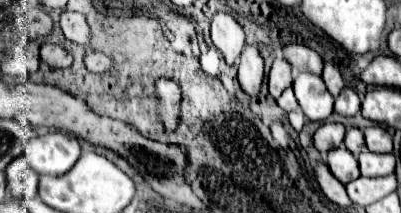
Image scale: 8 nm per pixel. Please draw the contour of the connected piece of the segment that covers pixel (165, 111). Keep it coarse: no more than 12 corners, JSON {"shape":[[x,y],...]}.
{"shape":[[157,79],[159,117],[169,131],[179,123],[179,85]]}

